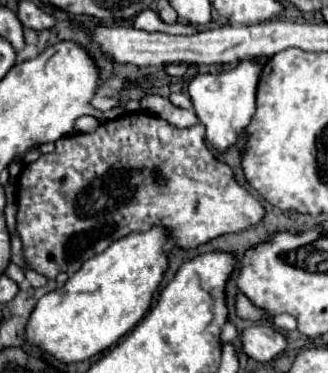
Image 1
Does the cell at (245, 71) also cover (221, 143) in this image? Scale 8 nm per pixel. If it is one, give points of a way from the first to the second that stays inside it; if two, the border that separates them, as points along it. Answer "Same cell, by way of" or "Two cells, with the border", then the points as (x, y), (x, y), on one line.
Same cell, by way of (217, 121)

